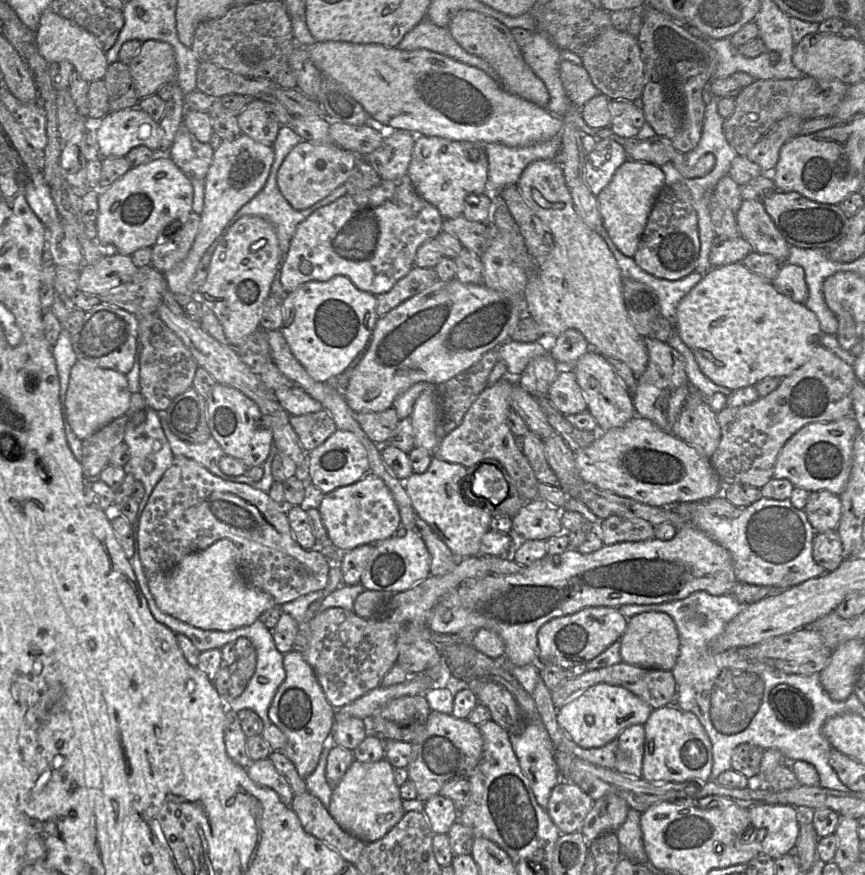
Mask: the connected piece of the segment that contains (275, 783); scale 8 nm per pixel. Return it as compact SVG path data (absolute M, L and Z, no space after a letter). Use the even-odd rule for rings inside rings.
M269 758L251 761L246 771L253 782L274 790L281 802L290 806L294 793L286 779L278 773Z

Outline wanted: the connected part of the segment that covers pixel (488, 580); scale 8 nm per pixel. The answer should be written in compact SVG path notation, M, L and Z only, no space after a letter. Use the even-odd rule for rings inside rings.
M683 525L677 528L678 529L675 536L670 540L661 540L653 537L643 541L620 542L613 545L603 545L599 550L587 554L582 554L578 552L578 550L566 549L560 554L550 555L547 553L543 558L539 559L533 564L522 567L522 570L515 574L491 574L484 578L466 578L456 587L452 588L438 599L432 610L429 612L427 626L433 633L446 635L455 635L460 632L476 632L481 628L490 629L501 637L505 646L505 657L508 663L513 666L521 667L532 663L537 663L537 633L542 625L553 618L573 614L588 607L608 606L618 608L627 604L660 604L684 599L696 591L706 591L714 596L730 593L733 585L737 581L737 578L734 563L729 551L694 525Z

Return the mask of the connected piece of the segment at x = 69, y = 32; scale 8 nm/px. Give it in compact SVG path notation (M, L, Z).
M50 8L45 10L36 30L36 42L40 55L48 62L70 62L80 77L91 83L102 80L109 67L106 52L102 50L97 38L76 23L63 18Z

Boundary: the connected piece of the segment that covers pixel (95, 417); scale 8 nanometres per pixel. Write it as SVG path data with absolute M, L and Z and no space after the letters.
M77 361L71 369L65 400L66 415L73 433L83 441L103 426L127 414L131 395L125 374Z

